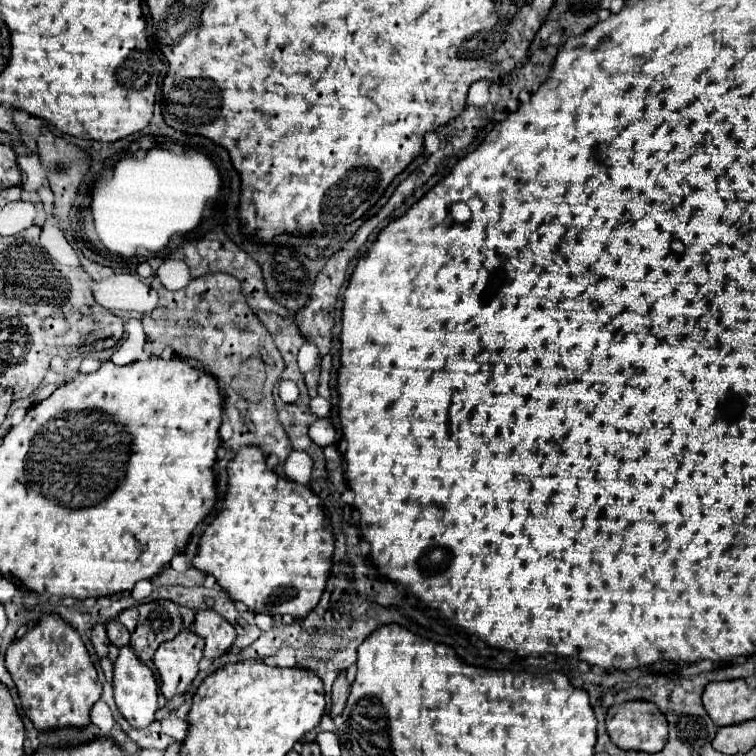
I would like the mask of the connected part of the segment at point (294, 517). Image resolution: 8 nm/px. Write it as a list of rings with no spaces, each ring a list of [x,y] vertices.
[[[258,446],[240,448],[238,454],[228,462],[226,470],[228,490],[224,494],[224,504],[212,524],[204,530],[192,566],[204,574],[214,576],[220,588],[234,602],[242,602],[254,614],[288,614],[294,620],[304,618],[318,604],[332,566],[334,538],[332,530],[326,526],[322,500],[318,500],[318,496],[314,496],[308,486],[280,478],[268,470],[266,456]]]

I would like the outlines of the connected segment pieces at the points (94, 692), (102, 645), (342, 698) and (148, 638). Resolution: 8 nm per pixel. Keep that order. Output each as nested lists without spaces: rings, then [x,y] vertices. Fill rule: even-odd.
[[[46,614],[22,640],[10,644],[6,650],[6,668],[18,688],[22,710],[36,730],[86,728],[90,724],[90,708],[100,700],[102,684],[80,634],[60,616]]]
[[[96,624],[94,630],[92,630],[92,646],[98,654],[98,658],[104,658],[108,656],[108,640],[106,640],[106,630],[104,630],[104,624]]]
[[[346,674],[338,676],[338,680],[332,686],[332,706],[330,706],[330,716],[332,718],[342,714],[342,710],[346,706],[346,698],[348,698],[348,688],[350,688],[350,684],[346,682]]]
[[[168,600],[128,608],[120,612],[118,620],[130,632],[130,646],[142,662],[150,662],[156,648],[162,642],[176,638],[182,630],[178,604],[170,604]]]

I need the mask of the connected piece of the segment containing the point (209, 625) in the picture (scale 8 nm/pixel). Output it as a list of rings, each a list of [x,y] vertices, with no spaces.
[[[196,612],[194,632],[206,640],[204,658],[208,660],[226,654],[232,642],[236,640],[234,628],[230,628],[230,624],[226,624],[226,620],[222,620],[216,612]]]

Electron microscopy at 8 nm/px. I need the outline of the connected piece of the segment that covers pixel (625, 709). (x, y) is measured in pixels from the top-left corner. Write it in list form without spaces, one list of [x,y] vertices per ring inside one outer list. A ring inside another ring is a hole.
[[[632,700],[624,704],[616,704],[606,714],[606,732],[610,740],[622,750],[638,750],[646,754],[656,754],[664,748],[668,740],[668,722],[660,714],[660,710],[644,700]]]

